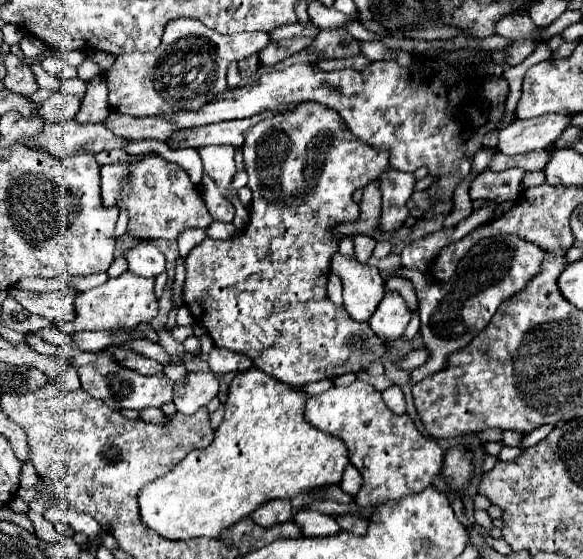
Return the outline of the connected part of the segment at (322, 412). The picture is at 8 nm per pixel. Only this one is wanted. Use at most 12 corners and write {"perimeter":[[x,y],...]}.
{"perimeter":[[363,380],[311,396],[363,508],[417,494],[443,450]]}

